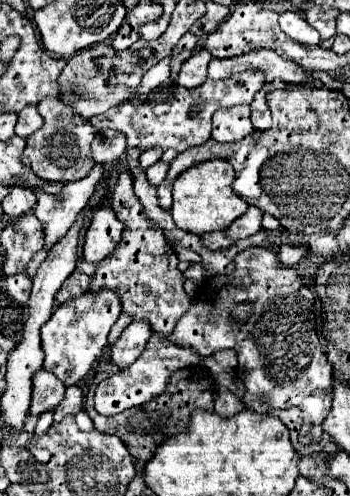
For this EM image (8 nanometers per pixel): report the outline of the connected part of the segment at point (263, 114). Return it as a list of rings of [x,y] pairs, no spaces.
[[[273,79],[269,83],[265,83],[257,95],[255,95],[255,101],[251,103],[251,123],[253,123],[253,129],[255,131],[265,131],[265,129],[271,129],[271,113],[269,113],[269,107],[265,103],[265,95],[273,89],[283,89],[287,83],[281,81],[281,79]]]

